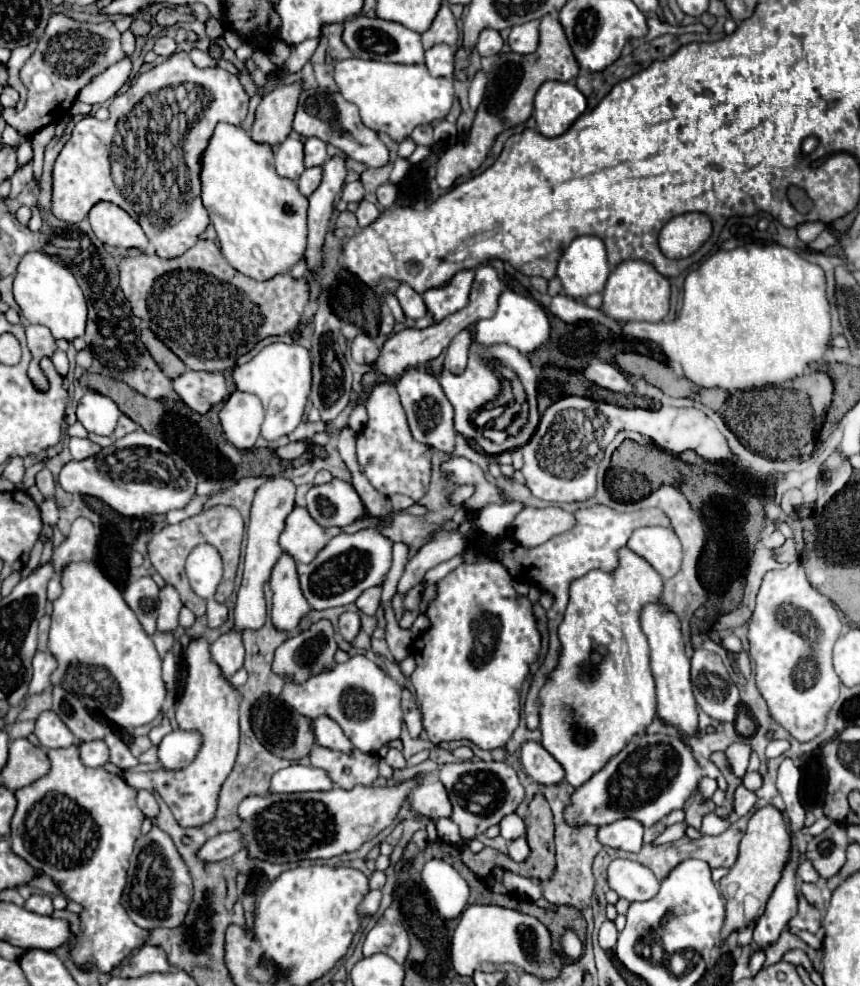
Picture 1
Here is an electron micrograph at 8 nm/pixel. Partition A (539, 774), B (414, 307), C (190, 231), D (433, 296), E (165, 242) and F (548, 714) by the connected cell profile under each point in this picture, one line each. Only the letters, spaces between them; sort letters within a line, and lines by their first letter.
A
B
C E
D
F

